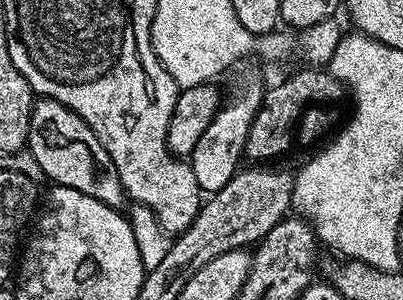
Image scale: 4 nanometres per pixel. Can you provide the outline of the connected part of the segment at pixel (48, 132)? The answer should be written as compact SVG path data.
M39 97L32 100L27 132L26 152L41 167L43 177L51 180L52 186L73 187L81 195L89 195L110 209L124 208L123 184L97 135L69 107L57 103L52 97Z

